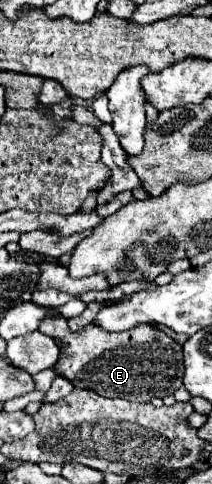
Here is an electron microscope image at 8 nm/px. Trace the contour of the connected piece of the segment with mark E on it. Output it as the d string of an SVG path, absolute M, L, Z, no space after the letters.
M49 309L49 315L43 317L39 329L43 333L47 333L49 337L61 339L65 353L55 363L55 369L59 375L71 379L71 383L75 387L91 389L91 391L97 391L99 395L105 395L105 397L121 397L121 399L129 399L129 401L151 401L153 397L173 395L183 385L183 373L185 373L183 345L153 325L141 323L141 325L135 325L135 327L121 331L121 333L111 333L111 331L101 329L99 325L89 325L83 331L73 333L67 327L67 319L63 319L61 315L53 313L53 309Z

